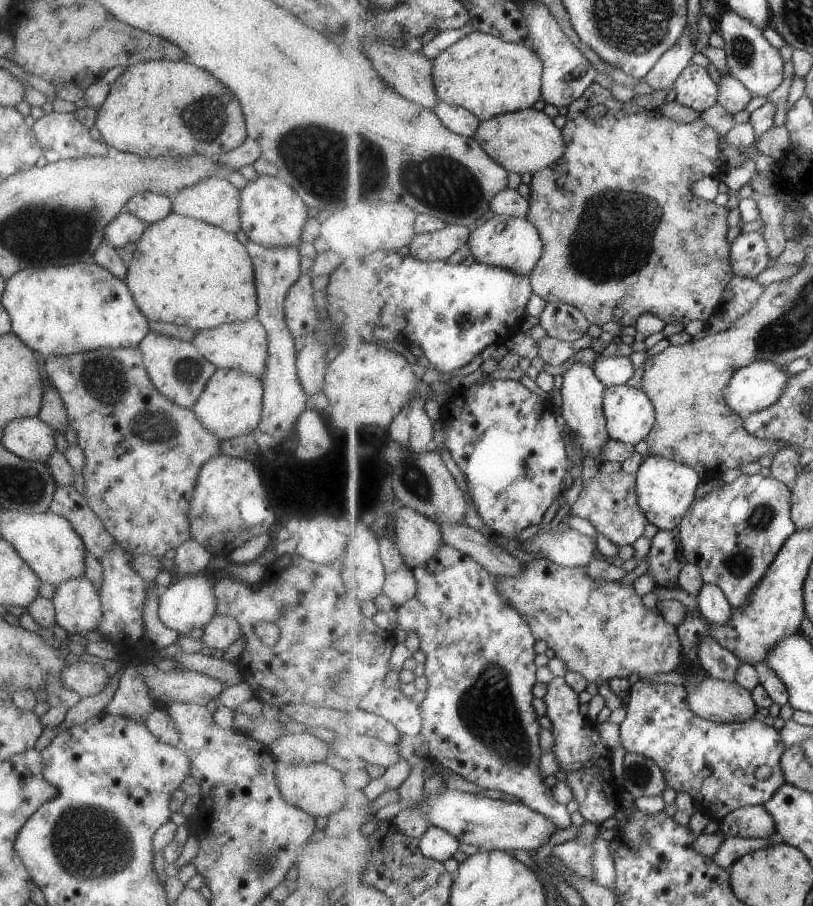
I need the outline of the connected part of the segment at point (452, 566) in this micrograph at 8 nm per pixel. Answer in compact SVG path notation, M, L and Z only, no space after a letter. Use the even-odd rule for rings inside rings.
M443 545L431 560L414 568L414 573L418 580L418 593L405 604L394 608L398 623L405 631L415 631L420 640L420 648L417 650L421 650L427 655L424 675L428 680L428 688L426 697L420 703L424 725L419 735L427 744L429 759L441 764L449 772L452 771L482 788L497 789L506 794L511 794L511 796L516 796L525 805L550 818L559 829L568 829L572 825L571 818L569 818L571 806L558 803L553 790L555 786L545 786L546 775L541 770L541 755L545 754L545 750L541 748L541 738L539 738L542 724L539 722L540 716L537 715L537 710L533 706L533 700L535 700L533 686L537 684L537 664L535 664L537 639L533 634L530 622L502 597L498 587L498 577L481 566L481 563L478 563L471 555L465 554L457 547Z

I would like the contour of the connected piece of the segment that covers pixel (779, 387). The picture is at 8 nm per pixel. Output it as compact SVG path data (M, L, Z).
M761 360L752 362L746 367L737 369L737 372L732 374L720 401L727 403L744 419L749 418L749 415L768 409L772 404L779 401L785 389L788 388L792 376L787 370L783 370L783 366L779 363Z

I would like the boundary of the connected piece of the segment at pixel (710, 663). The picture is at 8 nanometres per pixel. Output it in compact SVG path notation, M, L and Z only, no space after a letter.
M711 637L700 639L700 664L709 676L722 681L735 681L743 661Z

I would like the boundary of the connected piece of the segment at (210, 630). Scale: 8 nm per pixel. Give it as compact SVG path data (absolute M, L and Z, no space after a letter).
M214 614L202 628L200 641L213 650L225 650L241 637L239 625L232 618Z

